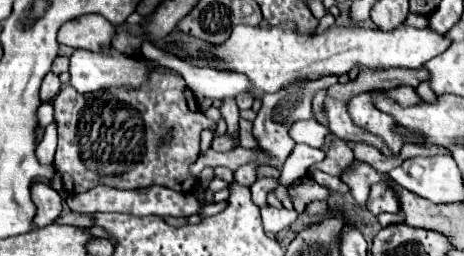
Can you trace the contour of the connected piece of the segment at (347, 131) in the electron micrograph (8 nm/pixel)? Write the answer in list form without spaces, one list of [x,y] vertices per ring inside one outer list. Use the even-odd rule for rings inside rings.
[[[326,97],[324,107],[328,111],[328,127],[336,137],[348,139],[352,143],[368,143],[372,147],[378,147],[384,155],[390,155],[390,151],[386,151],[386,147],[382,147],[382,143],[378,143],[378,139],[374,139],[374,135],[366,135],[364,131],[358,131],[358,127],[354,127],[352,119],[346,115],[346,103],[348,101],[338,101],[338,99],[330,99]]]

